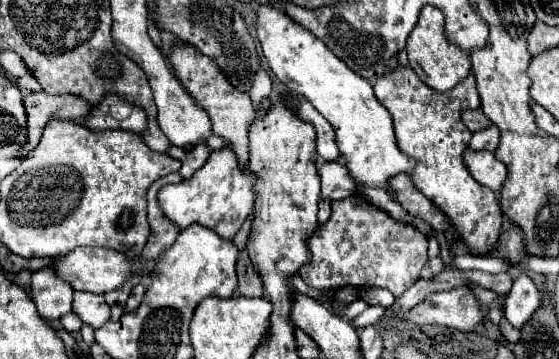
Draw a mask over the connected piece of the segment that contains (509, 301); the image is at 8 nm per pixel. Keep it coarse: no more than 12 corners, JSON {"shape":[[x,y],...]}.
{"shape":[[521,273],[505,297],[507,321],[523,327],[541,305],[541,293]]}

